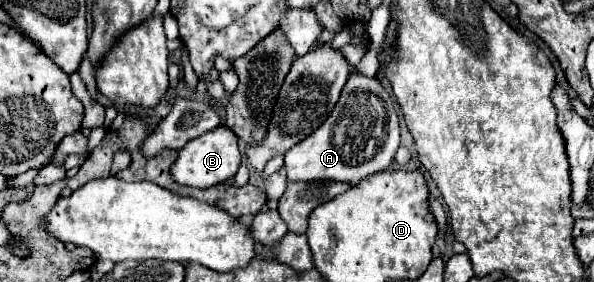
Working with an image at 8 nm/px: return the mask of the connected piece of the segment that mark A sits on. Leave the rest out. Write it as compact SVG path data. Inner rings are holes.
M351 74L331 116L307 136L307 140L299 142L285 154L283 168L287 172L287 182L335 180L355 186L367 176L387 170L397 148L399 116L391 94L377 78ZM379 104L387 104L387 108L381 108Z

